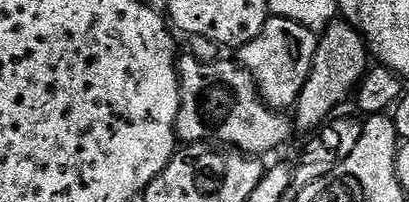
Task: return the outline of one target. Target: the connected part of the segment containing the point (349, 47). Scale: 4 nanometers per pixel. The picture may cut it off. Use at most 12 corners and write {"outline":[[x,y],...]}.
{"outline":[[335,19],[322,30],[295,106],[320,130],[369,67],[364,37]]}

